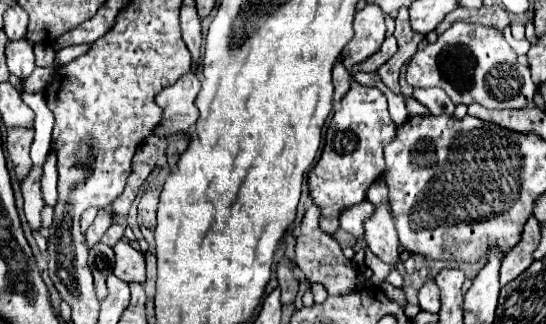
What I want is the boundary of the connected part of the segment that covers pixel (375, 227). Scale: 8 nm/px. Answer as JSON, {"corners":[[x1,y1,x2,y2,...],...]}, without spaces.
{"corners":[[382,202,376,206,376,212,364,222,364,238,368,248,386,264,396,268,398,264,398,234,392,222,390,204]]}

